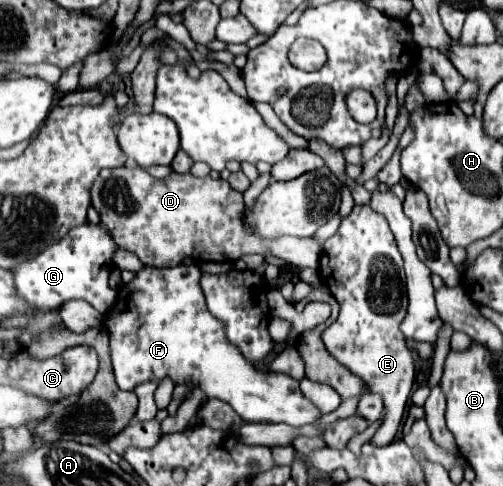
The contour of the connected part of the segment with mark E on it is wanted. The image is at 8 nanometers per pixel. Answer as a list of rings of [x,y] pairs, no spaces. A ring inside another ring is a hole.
[[[355,204],[351,214],[341,220],[339,230],[323,242],[319,260],[319,278],[341,306],[337,320],[323,332],[327,350],[353,374],[361,376],[369,392],[379,392],[385,402],[381,426],[371,438],[375,446],[387,446],[395,440],[403,410],[415,382],[413,352],[405,346],[399,330],[407,314],[407,290],[403,258],[391,236],[387,220],[367,204]]]

